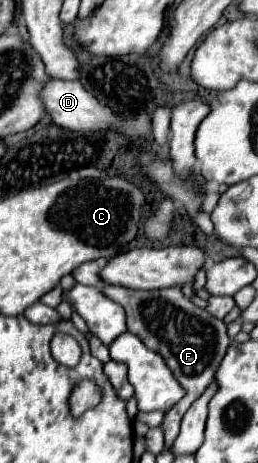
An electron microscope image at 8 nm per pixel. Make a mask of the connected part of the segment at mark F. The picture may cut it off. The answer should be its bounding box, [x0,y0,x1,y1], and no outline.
[101,283,229,443]

